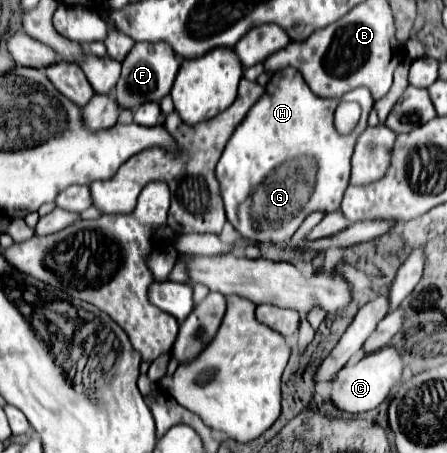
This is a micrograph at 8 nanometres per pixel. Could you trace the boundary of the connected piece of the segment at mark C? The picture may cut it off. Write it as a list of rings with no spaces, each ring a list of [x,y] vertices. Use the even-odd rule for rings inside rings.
[[[386,347],[380,351],[374,351],[370,355],[364,355],[358,363],[346,365],[342,371],[338,371],[336,379],[332,381],[332,393],[330,401],[336,409],[344,413],[364,413],[370,409],[376,409],[390,393],[390,389],[400,381],[402,377],[402,357],[396,349]]]

